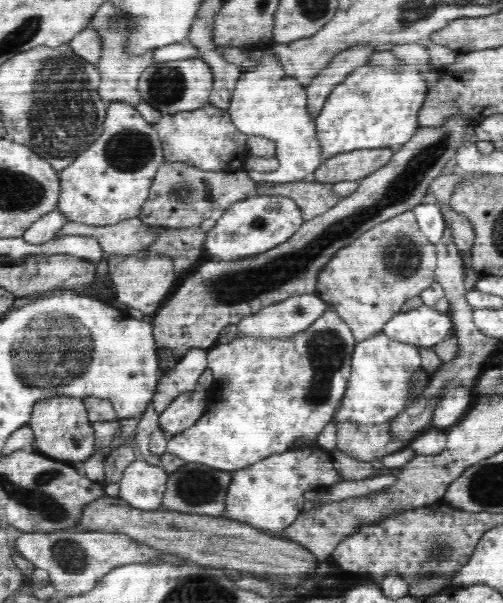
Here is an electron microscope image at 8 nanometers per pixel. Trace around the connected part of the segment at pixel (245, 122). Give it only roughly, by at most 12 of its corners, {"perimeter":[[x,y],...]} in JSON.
{"perimeter":[[267,48],[238,78],[228,113],[276,142],[255,183],[310,179],[321,165],[307,93]]}

